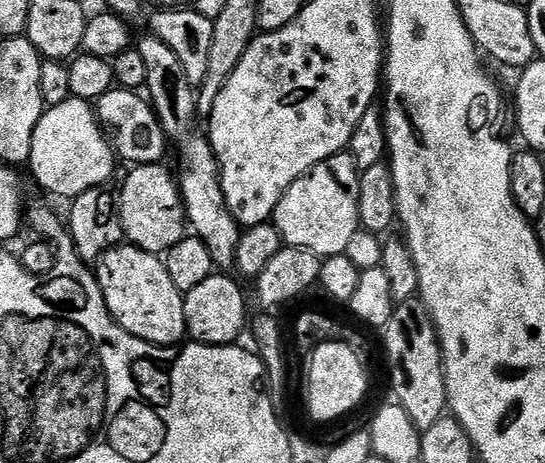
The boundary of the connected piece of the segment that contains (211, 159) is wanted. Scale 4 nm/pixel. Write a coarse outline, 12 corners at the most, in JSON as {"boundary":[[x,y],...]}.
{"boundary":[[156,36],[137,47],[168,141],[186,223],[216,269],[234,269],[241,226],[199,133],[196,89]]}

